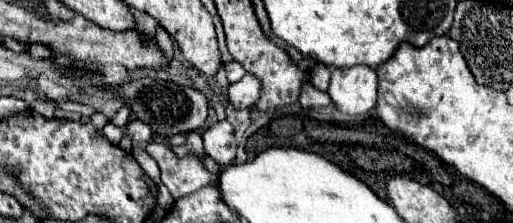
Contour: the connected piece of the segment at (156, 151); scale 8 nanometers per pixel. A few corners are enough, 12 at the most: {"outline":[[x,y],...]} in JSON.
{"outline":[[149,142],[161,181],[175,198],[219,182],[199,156],[179,158]]}

